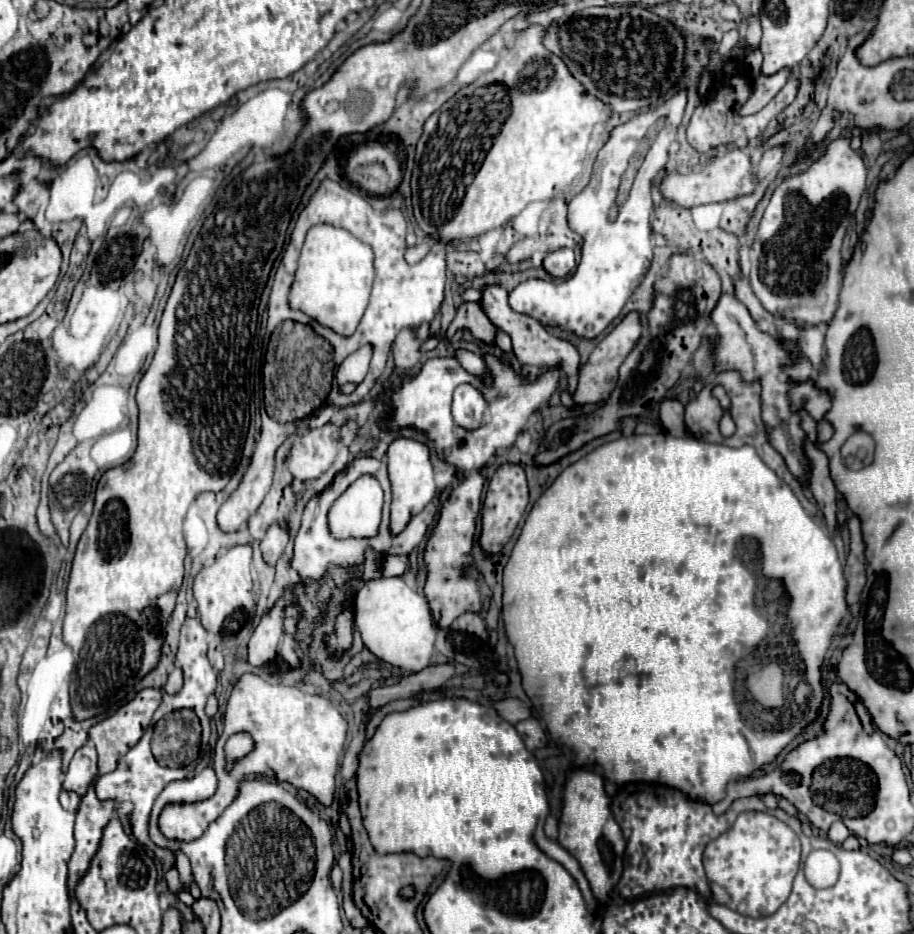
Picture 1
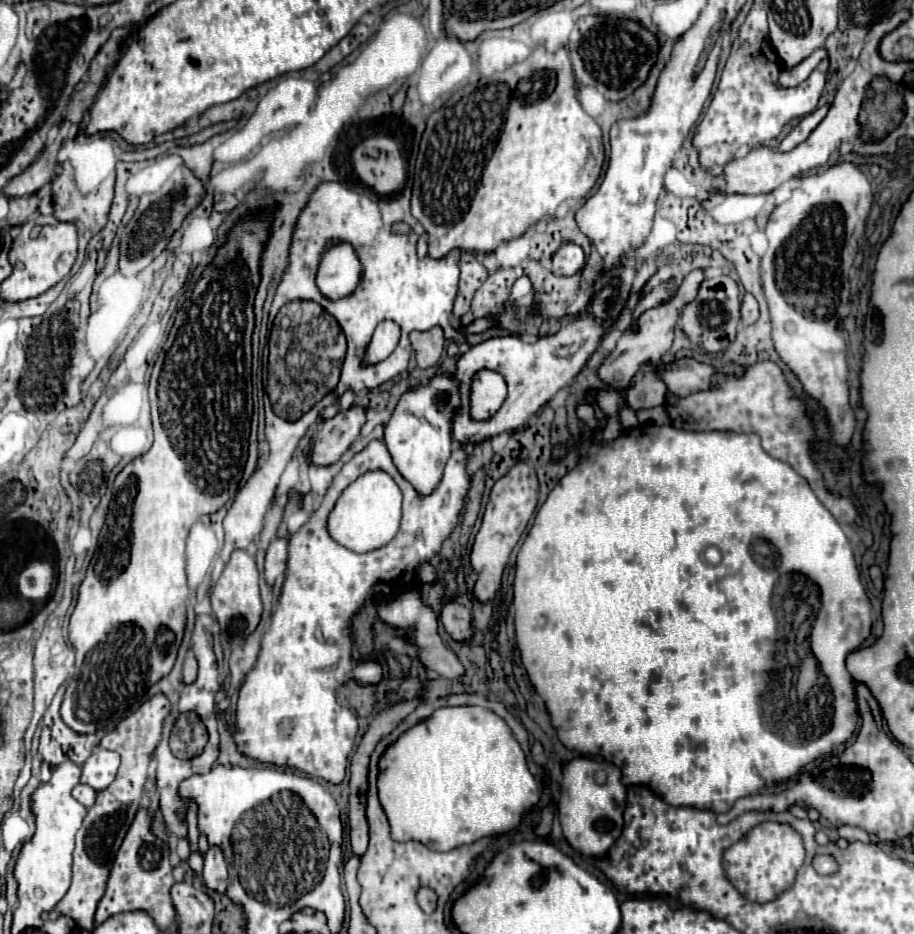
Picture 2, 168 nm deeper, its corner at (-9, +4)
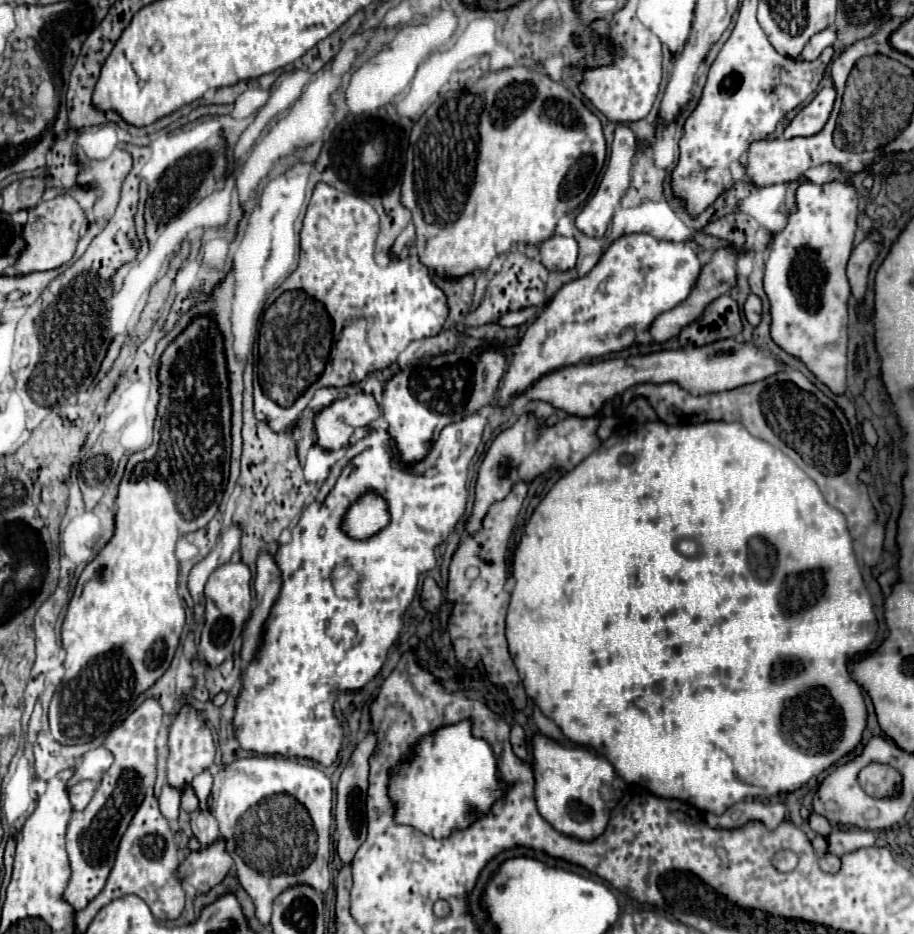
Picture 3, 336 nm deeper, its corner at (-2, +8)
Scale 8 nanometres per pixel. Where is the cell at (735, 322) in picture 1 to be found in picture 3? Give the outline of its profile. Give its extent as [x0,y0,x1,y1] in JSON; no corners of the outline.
[744,294,762,326]

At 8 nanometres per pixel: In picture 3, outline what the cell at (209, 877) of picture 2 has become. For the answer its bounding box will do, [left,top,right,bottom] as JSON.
[190,808,220,848]

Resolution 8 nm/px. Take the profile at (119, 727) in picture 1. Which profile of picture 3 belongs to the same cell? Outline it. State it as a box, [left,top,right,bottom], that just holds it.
[64,698,162,910]

